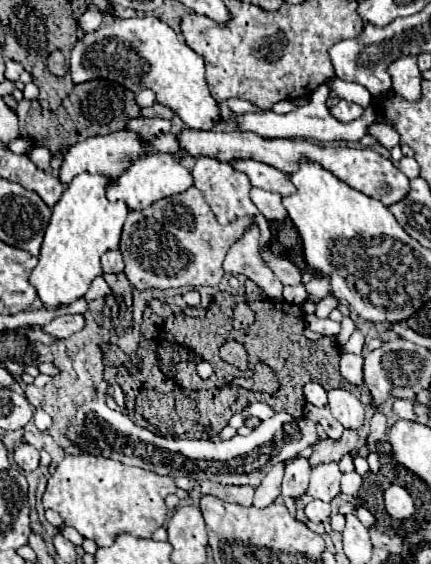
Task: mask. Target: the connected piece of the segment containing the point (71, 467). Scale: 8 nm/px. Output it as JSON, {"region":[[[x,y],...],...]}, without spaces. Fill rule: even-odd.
{"region":[[[65,455],[55,473],[47,481],[47,489],[43,495],[43,507],[53,509],[61,515],[63,523],[77,529],[85,539],[93,539],[97,547],[109,547],[117,533],[131,533],[135,537],[151,537],[155,529],[159,529],[167,519],[167,507],[163,499],[169,493],[175,493],[177,485],[171,477],[159,477],[151,471],[139,467],[127,467],[119,461],[91,457],[91,455]]]}

